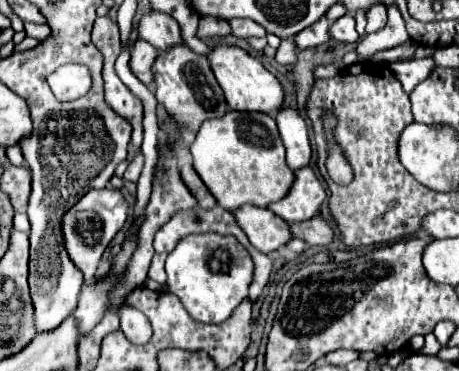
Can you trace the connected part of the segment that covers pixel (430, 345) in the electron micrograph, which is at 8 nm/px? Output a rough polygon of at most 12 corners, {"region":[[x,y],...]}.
{"region":[[433,333],[425,336],[424,346],[411,354],[436,355],[441,349]]}

